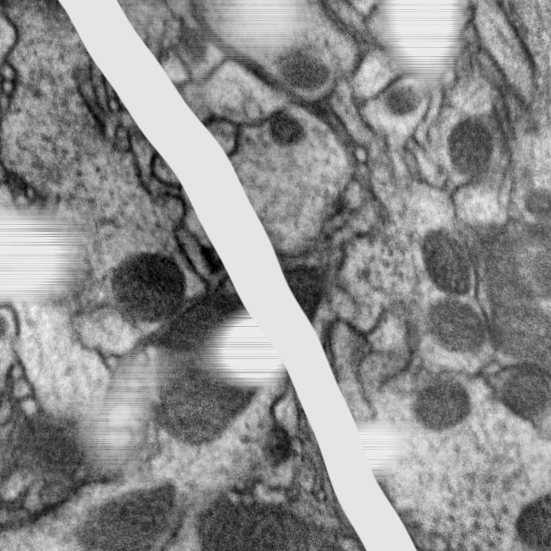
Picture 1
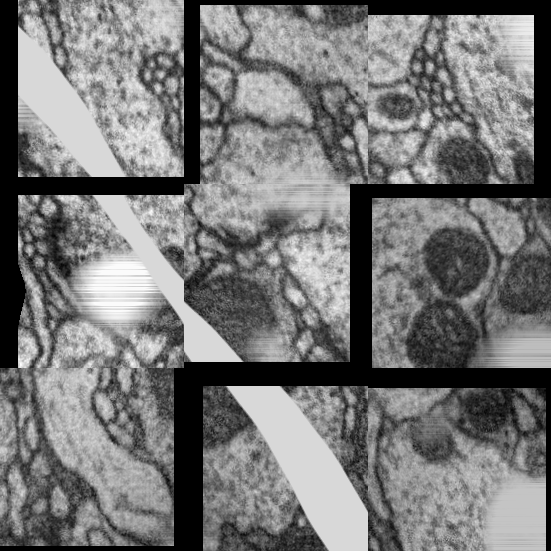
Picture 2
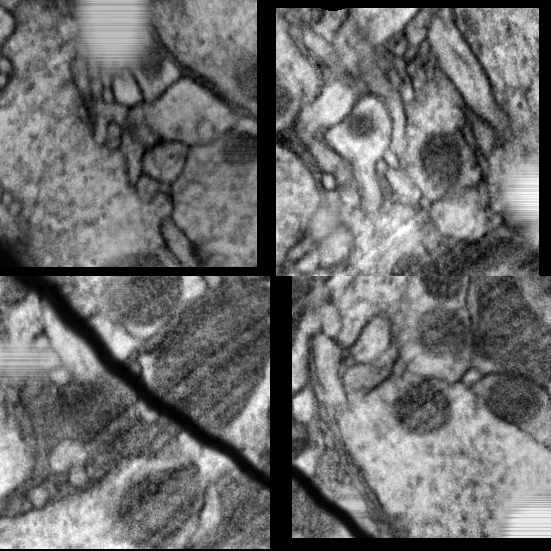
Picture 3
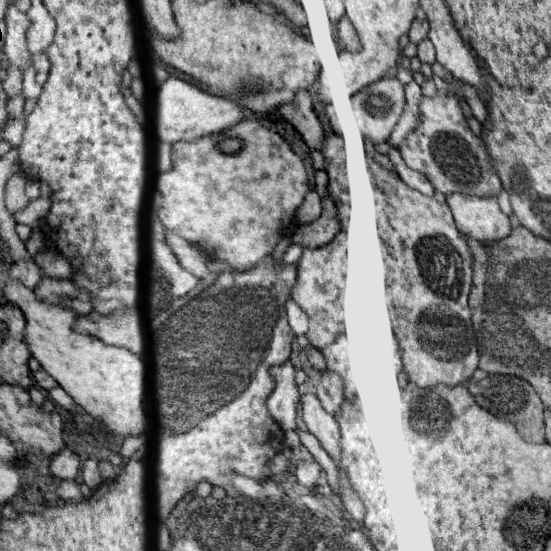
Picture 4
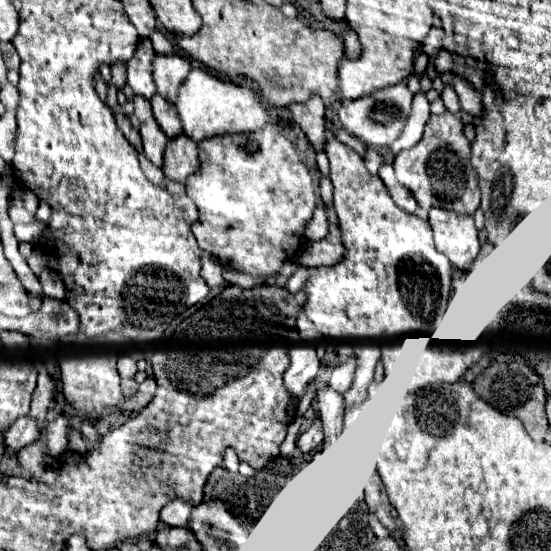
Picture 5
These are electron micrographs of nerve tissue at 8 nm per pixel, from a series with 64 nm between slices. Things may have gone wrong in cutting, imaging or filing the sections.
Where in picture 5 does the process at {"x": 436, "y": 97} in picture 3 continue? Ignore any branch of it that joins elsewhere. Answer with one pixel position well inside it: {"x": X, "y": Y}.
{"x": 443, "y": 154}

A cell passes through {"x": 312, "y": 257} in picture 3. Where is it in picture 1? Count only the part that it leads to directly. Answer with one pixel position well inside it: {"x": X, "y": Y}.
{"x": 342, "y": 236}

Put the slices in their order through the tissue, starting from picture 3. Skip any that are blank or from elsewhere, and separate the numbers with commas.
3, 1, 4, 5, 2

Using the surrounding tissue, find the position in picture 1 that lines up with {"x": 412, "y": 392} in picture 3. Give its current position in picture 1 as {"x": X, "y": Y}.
{"x": 430, "y": 383}

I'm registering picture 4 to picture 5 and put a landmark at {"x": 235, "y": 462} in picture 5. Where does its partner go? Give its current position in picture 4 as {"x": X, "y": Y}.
{"x": 208, "y": 490}

